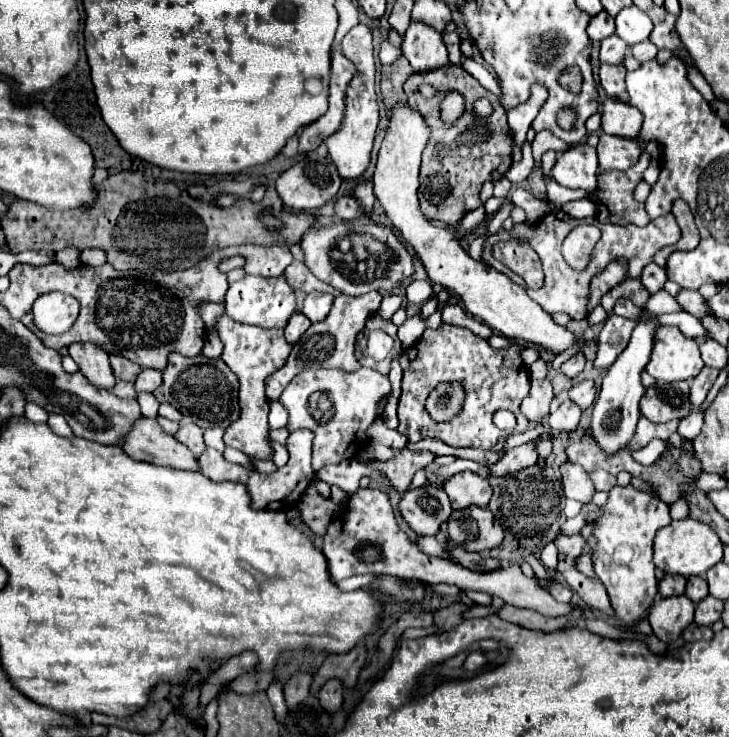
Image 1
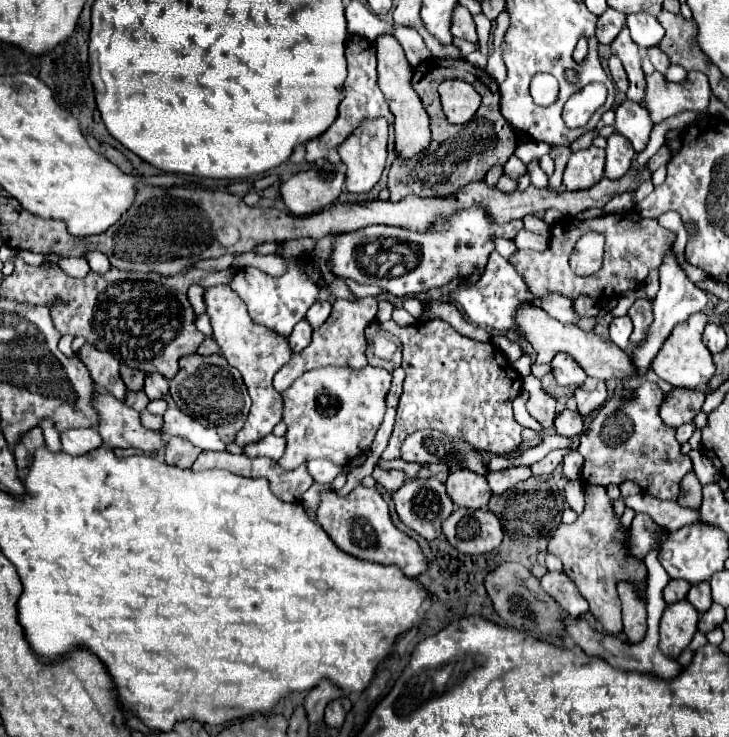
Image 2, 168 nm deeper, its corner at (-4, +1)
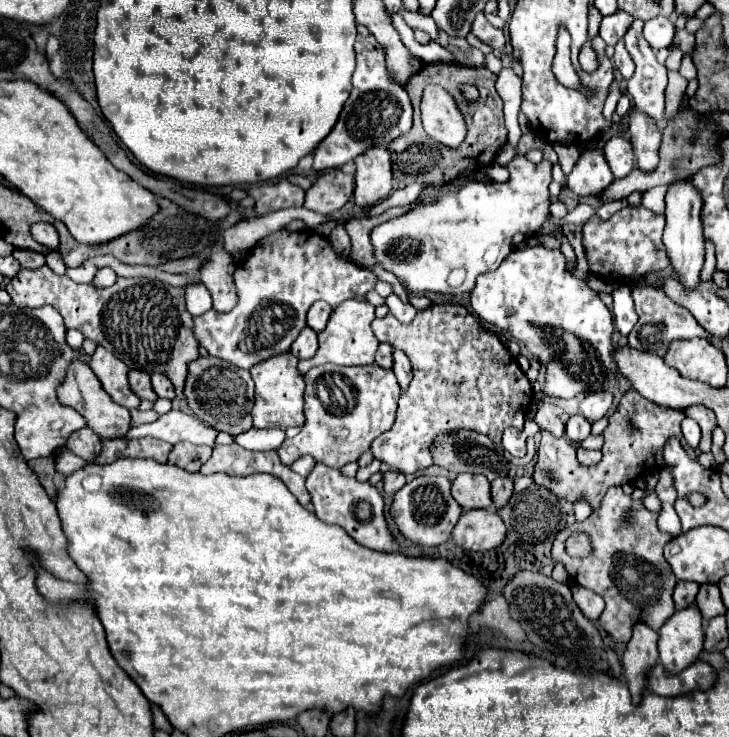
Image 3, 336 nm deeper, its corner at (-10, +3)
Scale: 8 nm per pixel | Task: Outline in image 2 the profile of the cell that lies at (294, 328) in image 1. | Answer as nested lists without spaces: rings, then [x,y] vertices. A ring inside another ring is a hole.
[[[306,320],[298,322],[292,330],[292,334],[288,336],[288,344],[290,344],[292,352],[302,352],[310,344],[310,334],[312,334],[312,326]]]

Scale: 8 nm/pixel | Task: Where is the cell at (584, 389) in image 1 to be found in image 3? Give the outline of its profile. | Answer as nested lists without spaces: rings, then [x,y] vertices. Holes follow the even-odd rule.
[[[612,390],[592,392],[580,400],[580,412],[590,422],[604,418],[610,412],[610,408],[612,408]]]

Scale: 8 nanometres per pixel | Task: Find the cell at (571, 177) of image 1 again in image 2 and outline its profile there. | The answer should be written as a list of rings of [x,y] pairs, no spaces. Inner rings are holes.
[[[596,146],[572,152],[570,162],[564,170],[566,190],[586,190],[598,184],[604,176],[604,156],[604,150]]]

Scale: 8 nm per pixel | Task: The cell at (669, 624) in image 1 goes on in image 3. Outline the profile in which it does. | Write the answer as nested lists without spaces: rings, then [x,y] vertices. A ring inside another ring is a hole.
[[[692,606],[674,612],[664,622],[664,628],[660,628],[660,664],[672,674],[680,674],[686,666],[698,660],[702,642],[704,630],[700,610]]]

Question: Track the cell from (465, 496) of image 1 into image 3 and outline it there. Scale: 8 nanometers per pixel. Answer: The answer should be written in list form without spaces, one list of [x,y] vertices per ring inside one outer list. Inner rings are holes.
[[[458,474],[452,482],[452,496],[464,510],[494,508],[490,496],[490,482],[486,480],[486,476],[480,474]]]

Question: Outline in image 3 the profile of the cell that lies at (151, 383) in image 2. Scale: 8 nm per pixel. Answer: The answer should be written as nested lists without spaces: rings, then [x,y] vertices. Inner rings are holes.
[[[152,374],[152,388],[158,394],[158,398],[174,398],[174,386],[164,374]]]

